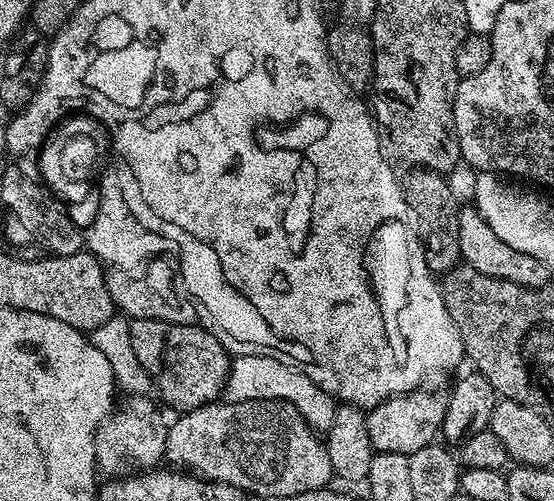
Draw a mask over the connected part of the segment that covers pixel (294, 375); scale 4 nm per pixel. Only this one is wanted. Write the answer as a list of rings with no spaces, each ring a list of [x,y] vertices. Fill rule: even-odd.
[[[236,355],[231,360],[227,384],[223,387],[222,398],[228,403],[274,399],[296,407],[298,416],[315,433],[326,433],[333,425],[337,400],[325,389],[321,389],[295,367],[285,365],[273,357],[264,355]]]

